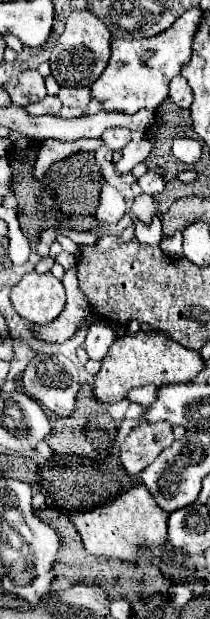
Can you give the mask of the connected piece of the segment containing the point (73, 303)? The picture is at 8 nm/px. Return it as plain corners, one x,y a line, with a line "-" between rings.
75,266
65,272
63,286
67,292
67,302
65,302
61,314
53,322
47,322
33,330
33,336
37,340
49,342
49,344
63,344
69,338
73,338
73,334
81,328
85,318
91,314
89,300
77,284
77,268

